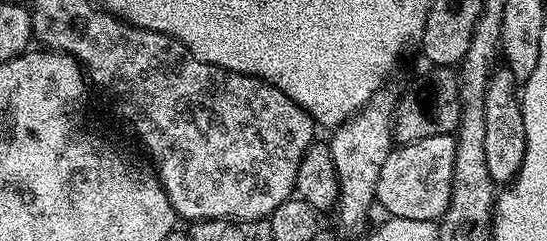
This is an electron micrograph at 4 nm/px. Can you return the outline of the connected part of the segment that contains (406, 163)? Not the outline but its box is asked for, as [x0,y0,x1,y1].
[375,134,457,223]

